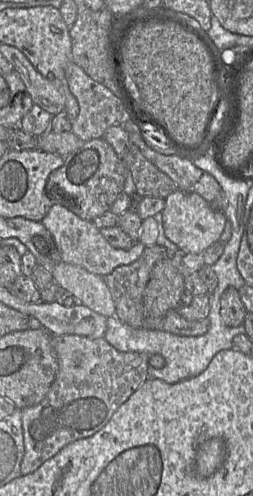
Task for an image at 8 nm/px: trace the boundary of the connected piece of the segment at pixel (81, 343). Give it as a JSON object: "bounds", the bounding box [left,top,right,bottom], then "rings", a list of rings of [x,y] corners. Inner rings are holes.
{"bounds":[21,335,152,474],"rings":[[[54,335],[52,346],[57,354],[59,370],[46,395],[37,405],[22,410],[22,426],[25,453],[21,462],[21,474],[36,471],[65,446],[94,435],[112,418],[118,408],[149,378],[149,359],[152,355],[139,352],[120,352],[104,337],[92,339],[78,335]]]}

